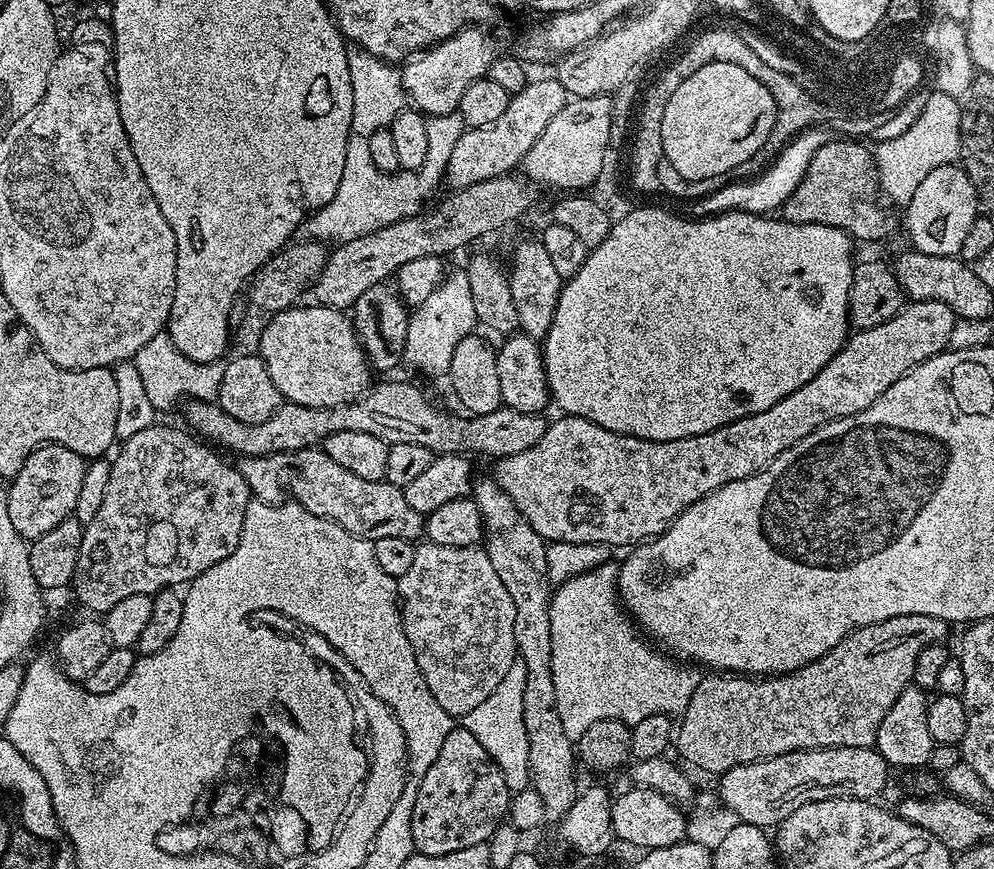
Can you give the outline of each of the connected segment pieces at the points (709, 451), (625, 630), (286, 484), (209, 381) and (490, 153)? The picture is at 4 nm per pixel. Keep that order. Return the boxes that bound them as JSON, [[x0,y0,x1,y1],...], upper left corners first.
[[495,300,958,546],[548,562,702,742],[236,447,425,542],[132,333,224,412],[446,78,570,189]]

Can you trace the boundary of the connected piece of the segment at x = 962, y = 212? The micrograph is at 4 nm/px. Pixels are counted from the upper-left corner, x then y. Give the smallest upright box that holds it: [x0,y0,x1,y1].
[902,164,978,256]

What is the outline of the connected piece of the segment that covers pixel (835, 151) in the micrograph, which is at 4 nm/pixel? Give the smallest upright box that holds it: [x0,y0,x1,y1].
[782,138,898,241]

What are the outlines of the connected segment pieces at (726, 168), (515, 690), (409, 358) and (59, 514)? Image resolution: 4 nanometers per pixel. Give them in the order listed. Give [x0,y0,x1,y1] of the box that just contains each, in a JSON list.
[[662,62,776,180],[462,670,530,793],[404,271,478,377],[7,444,86,542]]

